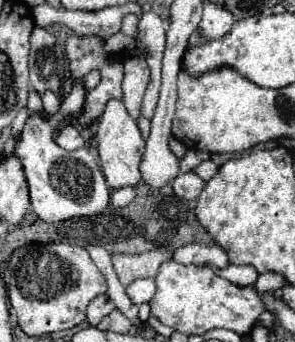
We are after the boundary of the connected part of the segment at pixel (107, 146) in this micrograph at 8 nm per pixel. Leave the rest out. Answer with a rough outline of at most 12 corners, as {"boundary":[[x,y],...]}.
{"boundary":[[109,100],[95,134],[111,188],[141,182],[145,140],[121,100]]}

